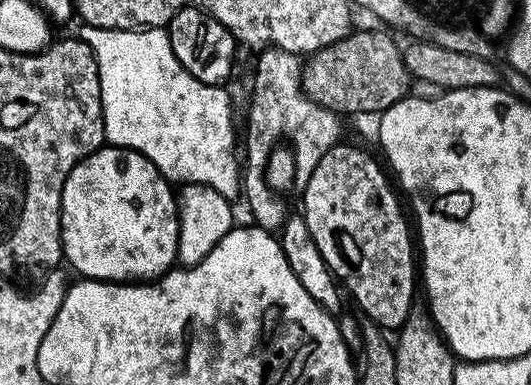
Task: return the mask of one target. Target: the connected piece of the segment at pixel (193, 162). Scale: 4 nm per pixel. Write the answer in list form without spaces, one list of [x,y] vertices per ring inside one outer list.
[[[83,25],[80,37],[83,42],[92,48],[96,56],[96,64],[100,72],[100,96],[102,97],[102,115],[104,116],[104,128],[106,129],[106,142],[111,146],[123,146],[126,150],[135,150],[147,158],[152,165],[174,184],[197,184],[210,186],[216,192],[220,192],[225,198],[237,199],[244,190],[244,174],[240,169],[240,158],[234,155],[234,122],[230,119],[230,94],[222,86],[209,86],[196,76],[192,76],[176,60],[176,52],[172,52],[170,35],[162,28],[143,28],[141,30],[105,30],[95,26]]]

